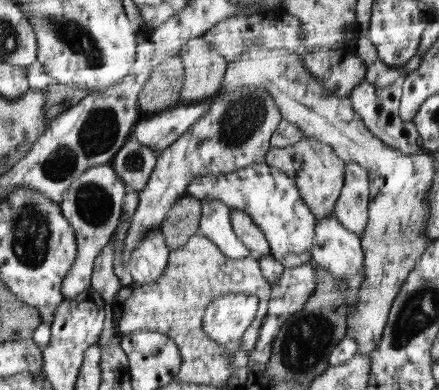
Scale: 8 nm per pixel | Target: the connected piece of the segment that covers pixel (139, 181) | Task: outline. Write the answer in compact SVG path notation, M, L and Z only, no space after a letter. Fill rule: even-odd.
M129 137L109 165L120 175L128 190L140 192L156 168L155 154L137 139Z

